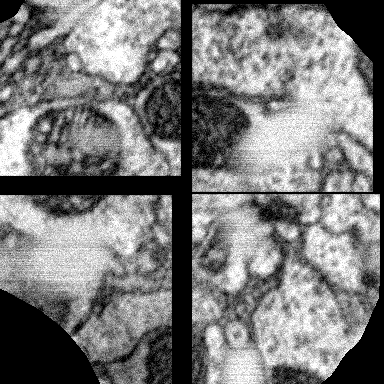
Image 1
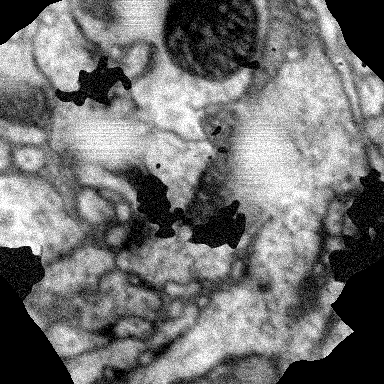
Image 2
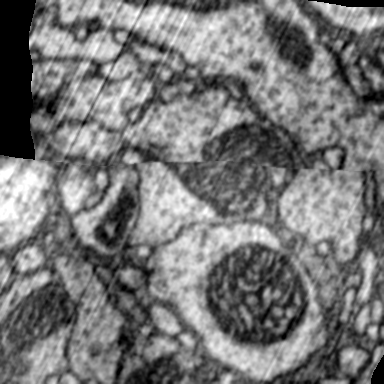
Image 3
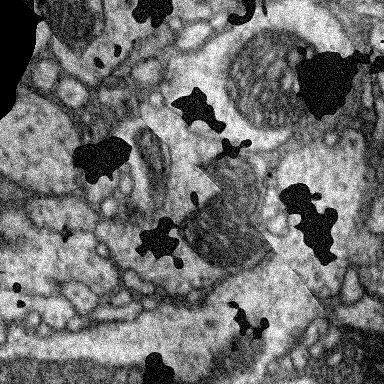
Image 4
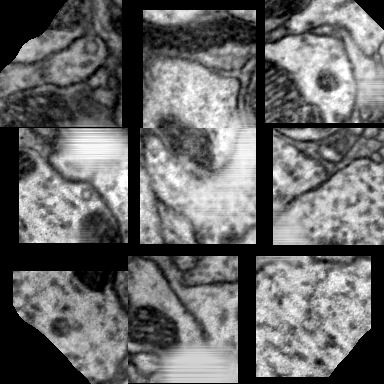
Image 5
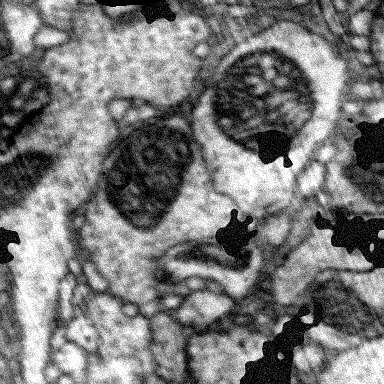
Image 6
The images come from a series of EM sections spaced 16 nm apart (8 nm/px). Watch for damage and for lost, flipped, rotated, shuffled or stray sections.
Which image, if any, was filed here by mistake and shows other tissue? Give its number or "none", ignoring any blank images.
5

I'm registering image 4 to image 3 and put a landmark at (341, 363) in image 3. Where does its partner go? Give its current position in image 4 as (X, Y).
(373, 31)

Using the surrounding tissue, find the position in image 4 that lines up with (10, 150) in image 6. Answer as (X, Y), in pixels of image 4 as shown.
(268, 360)

